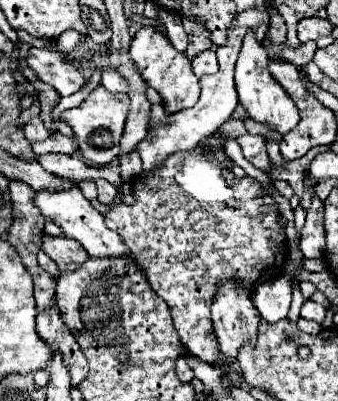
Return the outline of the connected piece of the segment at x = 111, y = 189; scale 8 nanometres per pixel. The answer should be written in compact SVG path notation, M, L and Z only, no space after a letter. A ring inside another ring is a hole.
M98 179L96 185L98 185L98 201L110 209L114 205L116 195L118 195L116 187L112 183L108 183L106 179Z

